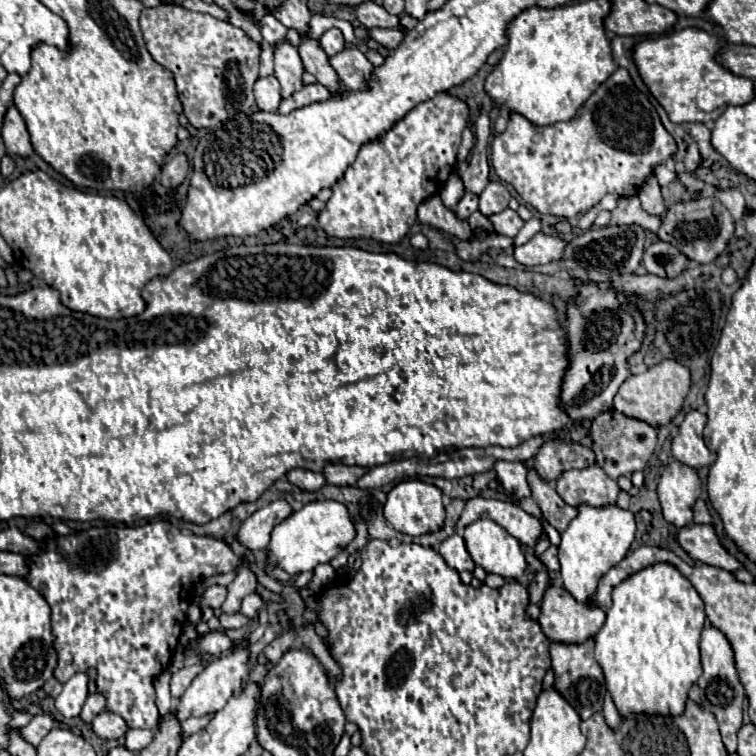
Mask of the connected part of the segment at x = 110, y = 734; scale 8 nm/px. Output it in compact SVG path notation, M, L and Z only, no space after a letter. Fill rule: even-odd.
M102 711L100 715L96 715L90 725L100 739L120 739L128 731L124 719L120 715L112 715L110 711Z

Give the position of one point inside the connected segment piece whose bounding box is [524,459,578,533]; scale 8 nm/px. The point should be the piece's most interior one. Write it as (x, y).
(556, 512)

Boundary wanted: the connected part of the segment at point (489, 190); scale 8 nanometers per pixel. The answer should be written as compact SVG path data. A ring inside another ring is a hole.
M488 183L486 189L480 193L480 213L490 217L508 207L510 193L502 183Z

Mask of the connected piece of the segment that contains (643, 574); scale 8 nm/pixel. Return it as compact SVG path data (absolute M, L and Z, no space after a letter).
M654 563L624 579L612 591L612 607L606 613L606 623L596 639L596 661L600 663L608 691L620 715L628 713L660 713L680 715L688 699L692 683L700 677L700 651L698 639L706 621L704 603L692 583L670 563Z

